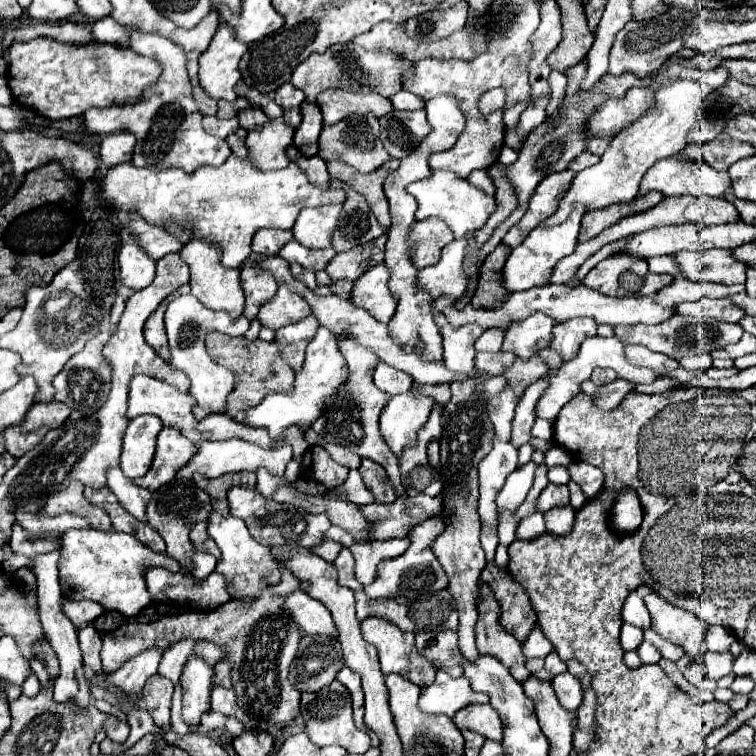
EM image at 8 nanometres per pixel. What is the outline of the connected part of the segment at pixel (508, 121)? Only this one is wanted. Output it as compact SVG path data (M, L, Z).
M524 101L524 103L518 103L518 105L510 107L510 109L506 109L506 111L504 111L504 125L506 125L506 127L516 127L520 113L522 113L528 105L530 105L530 101Z

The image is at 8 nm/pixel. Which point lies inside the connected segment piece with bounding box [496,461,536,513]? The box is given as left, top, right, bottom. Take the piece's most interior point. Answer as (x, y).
(517, 486)

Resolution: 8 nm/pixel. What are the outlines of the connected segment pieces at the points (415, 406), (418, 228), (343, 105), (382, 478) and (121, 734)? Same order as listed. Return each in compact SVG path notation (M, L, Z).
M394 395L380 417L380 435L396 457L402 457L406 447L414 447L418 431L426 425L434 401L428 395Z
M438 219L416 221L410 227L410 239L414 241L414 249L410 253L410 261L416 269L438 263L440 251L446 243L454 239L452 231Z
M328 89L328 91L320 93L318 107L324 115L324 125L340 123L342 119L352 117L352 115L372 113L374 117L382 117L382 115L394 111L392 101L382 95L376 95L372 91L352 93L352 91L342 91L342 89Z
M362 459L362 465L358 471L362 473L364 485L370 489L376 503L394 503L396 501L396 493L390 485L388 475L382 465L378 465L370 459Z
M108 715L108 721L104 725L104 731L106 735L116 741L116 743L124 743L128 739L128 733L130 733L130 727L122 721L118 721L114 715Z

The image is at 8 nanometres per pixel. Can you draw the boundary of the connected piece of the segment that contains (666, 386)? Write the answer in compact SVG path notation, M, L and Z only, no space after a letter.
M658 377L658 379L654 379L650 385L638 385L636 391L638 391L638 393L648 393L648 395L652 395L652 393L672 391L672 389L678 387L678 385L680 385L680 383L678 383L676 379L672 379L672 377Z

